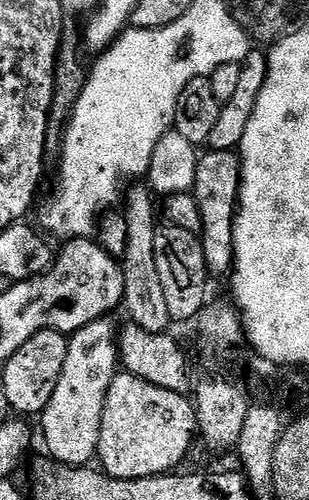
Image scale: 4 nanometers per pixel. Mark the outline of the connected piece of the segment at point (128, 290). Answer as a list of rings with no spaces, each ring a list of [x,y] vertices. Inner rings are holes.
[[[129,185],[122,198],[122,213],[126,216],[126,252],[122,259],[123,309],[125,311],[128,309],[127,317],[134,324],[138,324],[138,328],[146,328],[146,332],[151,334],[165,333],[173,325],[173,321],[170,308],[166,304],[166,292],[162,288],[162,276],[158,273],[158,263],[154,260],[154,236],[158,229],[157,195],[147,185]]]

